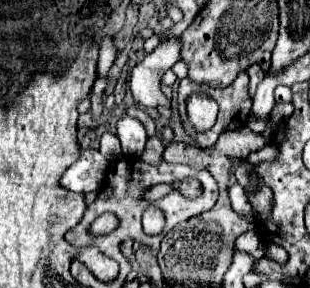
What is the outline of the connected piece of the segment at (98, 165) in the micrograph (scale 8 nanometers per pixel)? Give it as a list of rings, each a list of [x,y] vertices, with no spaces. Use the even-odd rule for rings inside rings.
[[[86,149],[82,151],[80,159],[60,177],[60,185],[74,193],[96,191],[104,183],[108,165],[110,161],[100,151]]]

